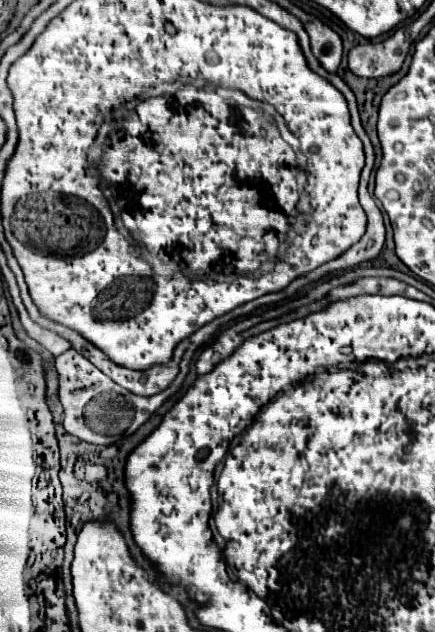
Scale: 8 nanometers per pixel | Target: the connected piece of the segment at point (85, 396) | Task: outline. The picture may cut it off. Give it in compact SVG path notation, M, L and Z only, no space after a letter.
M187 349L179 364L179 374L176 380L160 394L154 396L136 396L128 392L126 388L120 388L116 382L112 382L106 374L102 374L90 360L80 356L80 352L66 350L56 360L58 380L60 380L60 402L64 408L64 428L72 436L90 442L90 444L114 444L122 436L126 436L132 426L132 434L150 418L150 414L162 406L162 402L170 396L174 396L183 385L184 376L189 373L190 365L194 360L195 352Z

